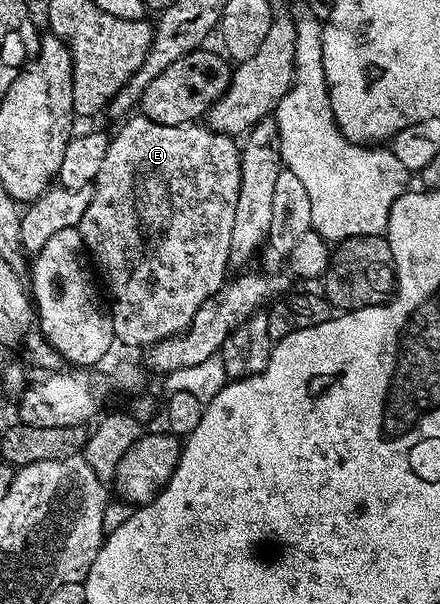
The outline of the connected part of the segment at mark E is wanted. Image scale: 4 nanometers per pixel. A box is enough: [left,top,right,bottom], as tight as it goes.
[79,115,241,347]

